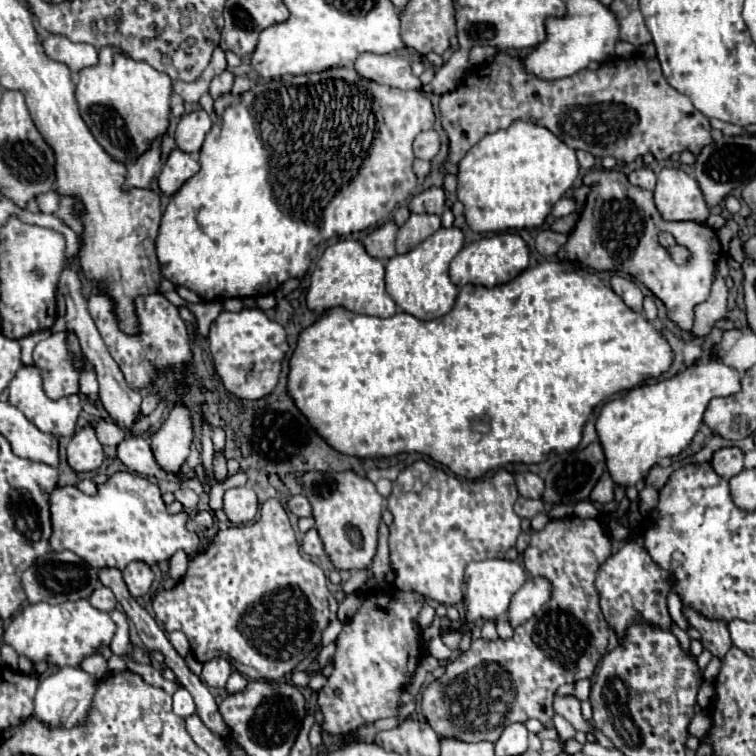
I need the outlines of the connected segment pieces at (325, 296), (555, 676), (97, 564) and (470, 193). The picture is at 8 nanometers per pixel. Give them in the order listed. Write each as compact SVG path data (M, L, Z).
M342 240L324 250L312 272L306 304L316 312L322 312L324 308L344 306L356 314L378 318L390 318L396 314L396 304L384 288L384 262L372 258L358 240Z
M568 516L562 520L550 520L540 532L532 534L530 546L524 552L524 566L532 576L544 576L552 582L552 600L538 612L538 616L532 616L528 622L520 624L510 640L474 640L468 652L458 654L456 660L446 666L442 678L430 682L422 690L422 714L440 738L456 738L462 742L496 742L508 724L526 722L528 718L540 720L546 728L552 726L552 698L556 690L566 682L592 678L598 660L608 650L610 626L602 616L594 578L600 564L610 554L612 540L606 526L596 518Z
M114 472L106 484L98 484L98 492L88 496L76 486L56 488L50 494L52 536L50 548L54 552L70 550L86 560L92 568L118 568L138 560L144 564L158 564L170 560L176 550L194 556L200 544L196 532L186 530L190 516L186 512L168 514L160 488L148 478L134 472Z
M516 120L510 128L484 136L458 162L458 200L464 204L466 222L474 232L500 232L540 226L552 206L572 188L578 178L578 160L572 148L558 140L548 128Z

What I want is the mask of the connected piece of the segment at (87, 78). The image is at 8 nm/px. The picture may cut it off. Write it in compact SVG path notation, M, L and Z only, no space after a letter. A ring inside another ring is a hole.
M100 48L98 64L78 72L76 100L82 120L104 150L124 164L132 164L148 144L168 130L172 80L146 62L136 62L116 48Z

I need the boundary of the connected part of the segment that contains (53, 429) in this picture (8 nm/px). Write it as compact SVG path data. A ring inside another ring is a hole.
M20 366L18 372L14 374L10 386L8 386L8 402L12 406L16 406L20 412L24 412L24 416L42 432L54 434L54 436L72 436L76 422L78 422L78 414L82 412L82 400L78 394L70 394L58 400L52 400L46 396L44 388L42 388L42 374L36 366Z

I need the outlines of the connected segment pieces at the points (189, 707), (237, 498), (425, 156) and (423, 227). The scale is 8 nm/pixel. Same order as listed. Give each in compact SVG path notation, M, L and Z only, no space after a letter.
M180 686L180 688L176 690L176 694L174 694L174 712L176 712L178 716L186 718L186 716L192 716L194 710L196 710L196 706L194 706L194 700L192 700L190 692Z
M230 488L224 492L224 508L222 508L232 524L246 524L254 520L258 512L256 492L252 488Z
M426 130L414 140L414 154L422 160L432 160L440 150L440 136L436 130Z
M412 214L406 224L398 230L396 238L396 252L406 254L412 248L416 248L422 240L432 236L438 228L441 228L440 216L435 214Z

